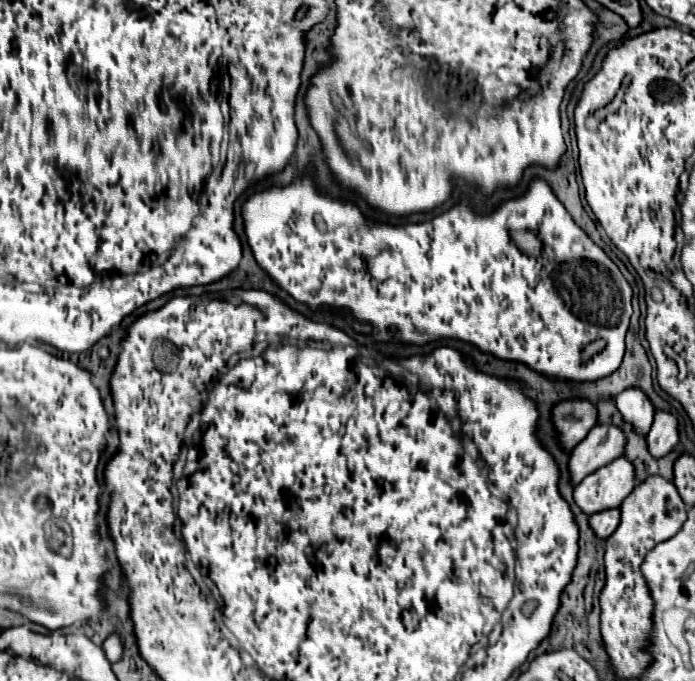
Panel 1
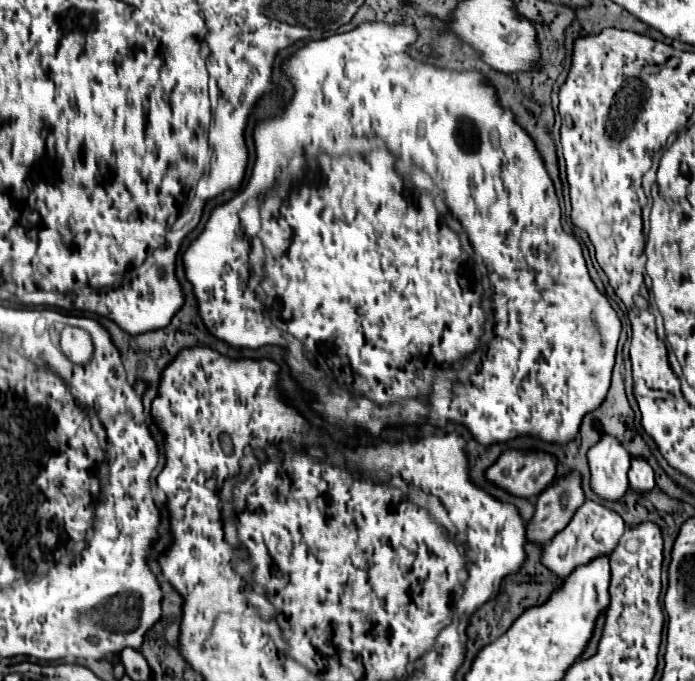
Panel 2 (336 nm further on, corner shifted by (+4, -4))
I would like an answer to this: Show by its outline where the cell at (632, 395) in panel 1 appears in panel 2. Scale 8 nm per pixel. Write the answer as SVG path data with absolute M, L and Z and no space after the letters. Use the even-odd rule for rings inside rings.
M602 436L602 440L588 450L590 466L590 488L602 500L616 502L628 490L628 450L612 436Z

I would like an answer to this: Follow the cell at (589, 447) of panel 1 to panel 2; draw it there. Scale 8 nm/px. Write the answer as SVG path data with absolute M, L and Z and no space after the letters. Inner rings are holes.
M568 474L548 486L536 502L534 516L526 524L526 540L532 544L548 544L572 520L578 506L584 504L584 492L578 474Z

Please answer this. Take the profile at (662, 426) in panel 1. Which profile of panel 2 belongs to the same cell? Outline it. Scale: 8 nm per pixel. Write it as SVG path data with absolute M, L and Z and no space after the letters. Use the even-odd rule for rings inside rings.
M632 458L628 480L630 480L632 492L650 492L656 486L654 484L654 472L644 458Z

